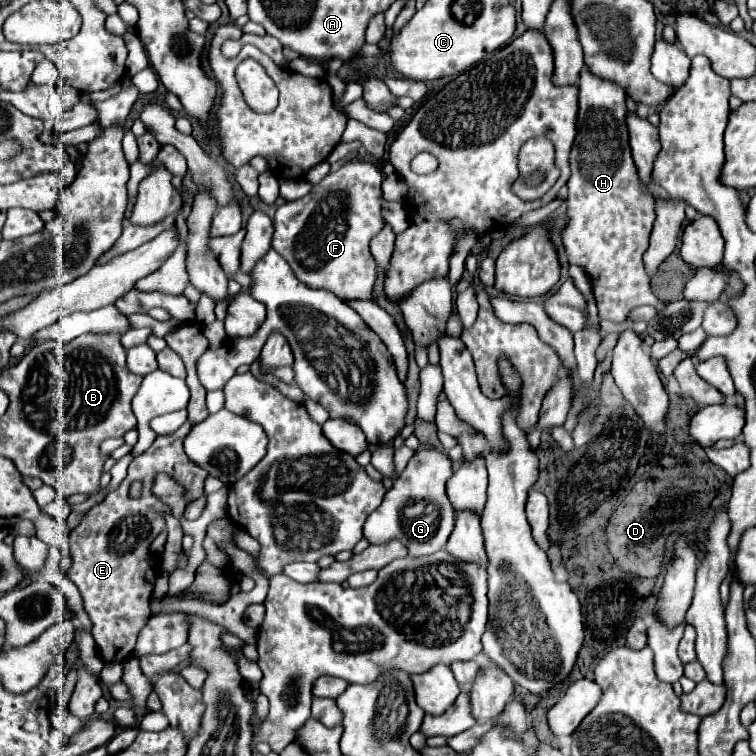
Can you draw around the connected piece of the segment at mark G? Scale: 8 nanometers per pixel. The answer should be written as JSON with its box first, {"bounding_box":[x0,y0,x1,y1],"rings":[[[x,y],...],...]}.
{"bounding_box":[364,447,454,557],"rings":[[[436,447],[416,451],[414,457],[408,461],[406,469],[394,481],[392,489],[386,491],[382,505],[376,511],[372,511],[370,517],[366,519],[364,537],[372,545],[398,539],[408,547],[412,557],[432,555],[434,551],[438,551],[446,543],[454,527],[454,507],[446,495],[446,479],[450,475],[452,461],[446,453],[438,451]]]}

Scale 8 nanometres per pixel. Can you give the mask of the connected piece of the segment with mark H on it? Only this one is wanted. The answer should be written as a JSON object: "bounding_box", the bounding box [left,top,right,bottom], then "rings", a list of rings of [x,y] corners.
{"bounding_box":[562,67,664,323],"rings":[[[588,67],[580,71],[578,89],[578,135],[570,153],[572,175],[566,199],[570,221],[562,239],[568,261],[584,267],[592,277],[600,317],[612,323],[624,323],[634,307],[654,305],[658,311],[664,309],[664,303],[650,291],[650,275],[642,263],[656,219],[654,197],[640,181],[630,155],[624,89],[616,81],[594,75]]]}

